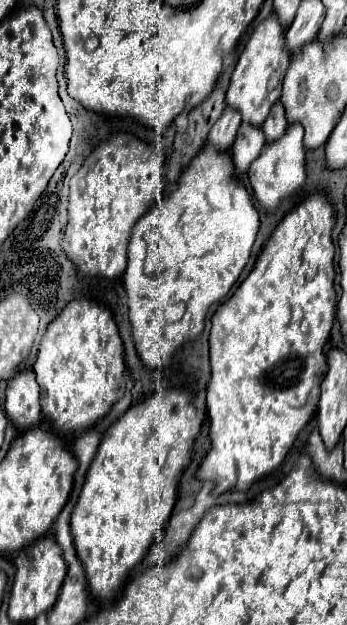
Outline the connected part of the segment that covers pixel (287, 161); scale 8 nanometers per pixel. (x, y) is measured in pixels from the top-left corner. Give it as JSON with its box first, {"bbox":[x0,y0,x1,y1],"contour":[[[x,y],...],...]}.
{"bbox":[248,124,306,212],"contour":[[[290,124],[282,138],[264,146],[262,154],[256,158],[256,162],[252,162],[252,166],[248,170],[248,178],[254,188],[254,196],[268,212],[276,212],[280,208],[280,204],[288,196],[296,194],[306,182],[306,150],[302,144],[302,134],[304,134],[304,130],[300,124]]]}

